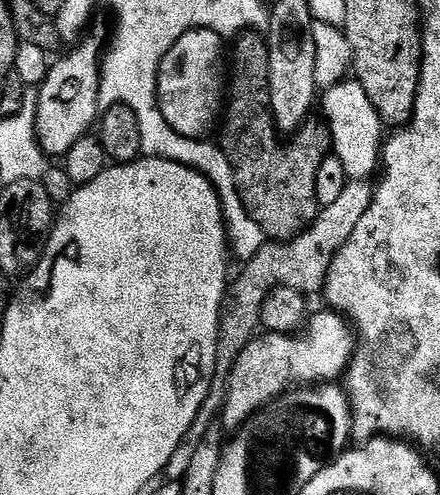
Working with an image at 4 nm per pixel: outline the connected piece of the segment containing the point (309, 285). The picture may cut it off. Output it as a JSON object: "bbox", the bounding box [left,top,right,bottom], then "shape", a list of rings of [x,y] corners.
{"bbox":[232,181,372,307],"shape":[[[347,181],[344,192],[340,192],[336,204],[321,207],[318,219],[306,227],[303,234],[297,234],[290,242],[267,241],[266,245],[241,267],[242,275],[232,282],[232,298],[242,306],[261,307],[271,290],[278,286],[296,288],[296,292],[313,296],[321,295],[326,284],[326,273],[338,249],[352,236],[360,216],[366,214],[372,190],[365,181]]]}

